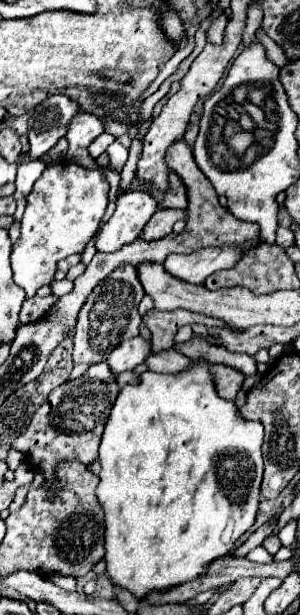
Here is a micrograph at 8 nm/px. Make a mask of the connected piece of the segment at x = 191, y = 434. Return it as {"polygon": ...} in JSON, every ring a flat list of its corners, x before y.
{"polygon":[[193,359,187,369,175,375,163,375,163,373,153,373,153,371,141,373,137,383,123,385,123,389,119,391,115,399,113,411,105,423,105,431,103,431,101,445,99,445,99,463,101,463,99,479,101,481,97,489,97,497,99,497,99,503,103,505,105,523,107,523,105,563,107,563,107,573,111,575,111,581,115,585,129,589,137,599,143,599,151,591,165,591,169,587,195,579,207,569,207,565,213,559,219,559,231,553,235,541,255,523,255,513,259,507,259,485,261,485,261,475,263,475,261,443,264,440,264,427,259,421,247,421,239,413,233,401,223,401,219,397,217,385,211,375,211,367,213,363,209,363,207,359]]}

